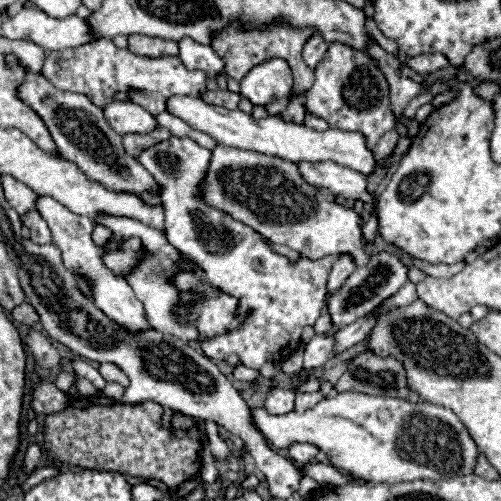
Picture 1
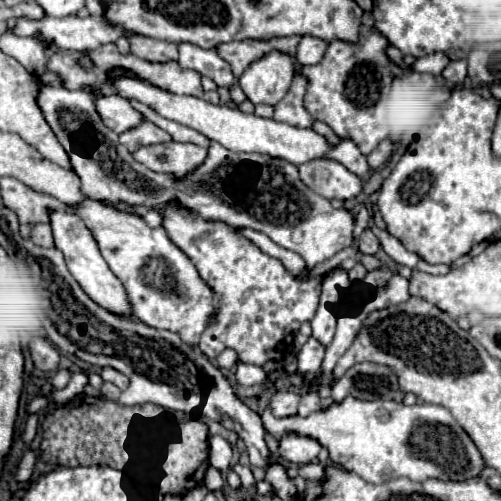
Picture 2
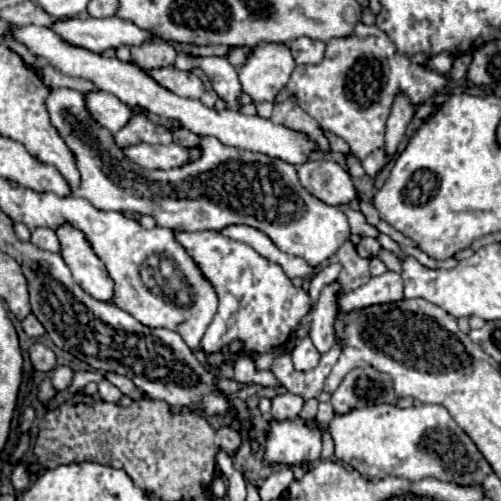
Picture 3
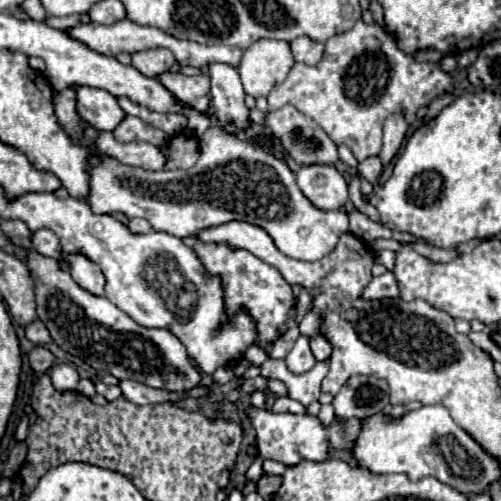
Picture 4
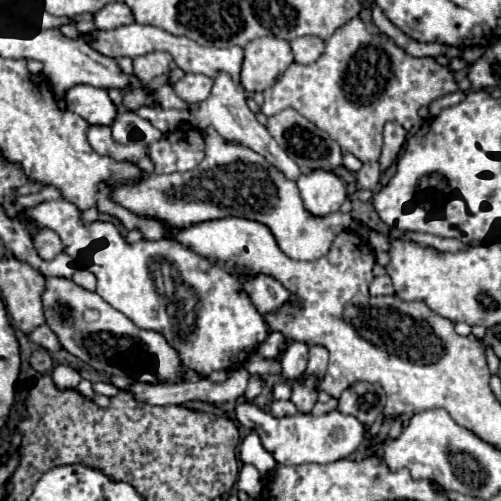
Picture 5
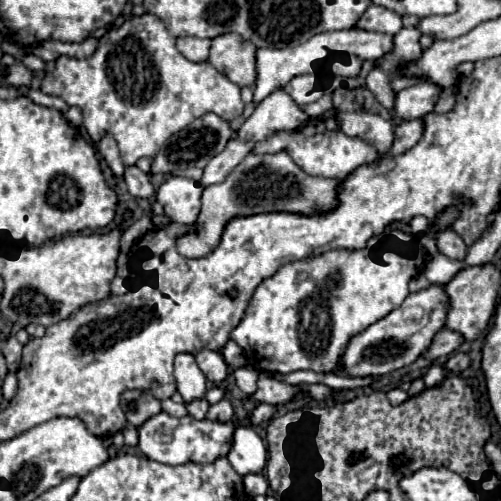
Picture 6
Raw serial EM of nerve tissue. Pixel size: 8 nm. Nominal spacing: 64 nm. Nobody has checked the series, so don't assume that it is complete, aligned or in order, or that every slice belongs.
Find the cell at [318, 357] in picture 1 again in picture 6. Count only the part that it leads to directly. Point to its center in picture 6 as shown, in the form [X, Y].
[212, 365]

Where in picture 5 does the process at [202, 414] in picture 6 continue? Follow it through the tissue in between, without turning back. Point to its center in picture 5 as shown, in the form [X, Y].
[305, 391]

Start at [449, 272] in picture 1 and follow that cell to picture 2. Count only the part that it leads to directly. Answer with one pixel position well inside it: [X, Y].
[396, 251]

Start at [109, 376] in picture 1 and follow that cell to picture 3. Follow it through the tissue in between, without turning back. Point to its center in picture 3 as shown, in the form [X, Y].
[126, 386]

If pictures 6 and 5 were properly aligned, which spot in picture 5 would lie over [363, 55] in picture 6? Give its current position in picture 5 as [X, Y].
[137, 55]

